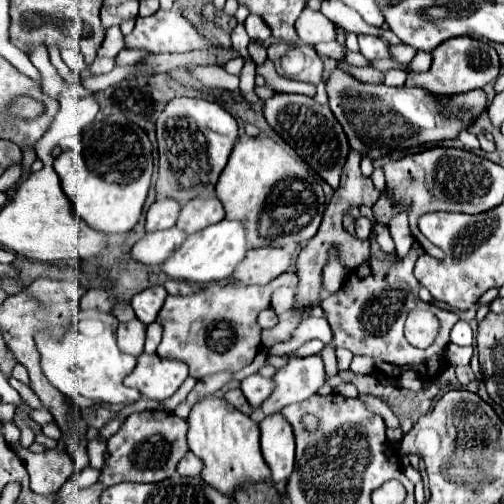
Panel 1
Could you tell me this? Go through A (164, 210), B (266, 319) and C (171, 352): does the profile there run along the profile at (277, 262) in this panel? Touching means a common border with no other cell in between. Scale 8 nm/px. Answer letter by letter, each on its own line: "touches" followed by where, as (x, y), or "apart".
A: apart
B: apart
C: touches (261, 284)

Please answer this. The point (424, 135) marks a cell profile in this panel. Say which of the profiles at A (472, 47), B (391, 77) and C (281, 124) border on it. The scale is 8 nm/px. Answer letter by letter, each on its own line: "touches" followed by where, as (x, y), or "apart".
A: touches (441, 94)
B: touches (393, 86)
C: touches (340, 125)

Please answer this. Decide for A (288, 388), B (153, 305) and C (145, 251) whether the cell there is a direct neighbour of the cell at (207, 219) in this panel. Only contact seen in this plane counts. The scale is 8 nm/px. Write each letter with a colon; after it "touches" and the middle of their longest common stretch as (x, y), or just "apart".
A: apart
B: apart
C: touches (181, 229)

